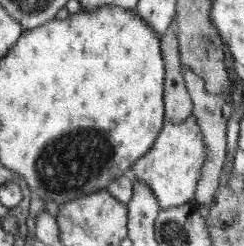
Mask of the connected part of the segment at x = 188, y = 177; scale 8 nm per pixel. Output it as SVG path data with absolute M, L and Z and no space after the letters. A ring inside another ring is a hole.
M195 115L189 117L182 125L173 125L164 117L163 129L156 144L131 167L131 177L153 189L161 210L194 202L205 160L209 159L209 150L206 149L204 133L200 128Z

